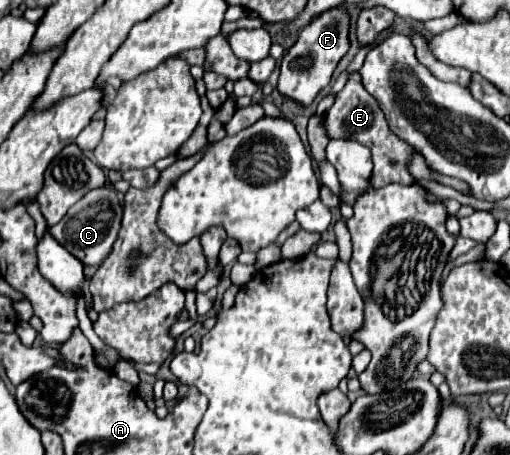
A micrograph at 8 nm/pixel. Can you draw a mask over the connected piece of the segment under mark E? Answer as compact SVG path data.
M352 72L346 86L338 92L334 106L326 114L326 128L328 128L330 138L350 138L350 140L356 140L362 146L370 148L372 162L374 162L374 174L370 178L370 184L374 188L382 188L390 182L398 182L398 184L406 184L406 186L416 182L414 176L410 174L408 166L410 166L412 156L418 152L408 142L402 142L402 138L398 138L390 130L386 116L382 114L378 102L362 86L362 78L358 72Z

